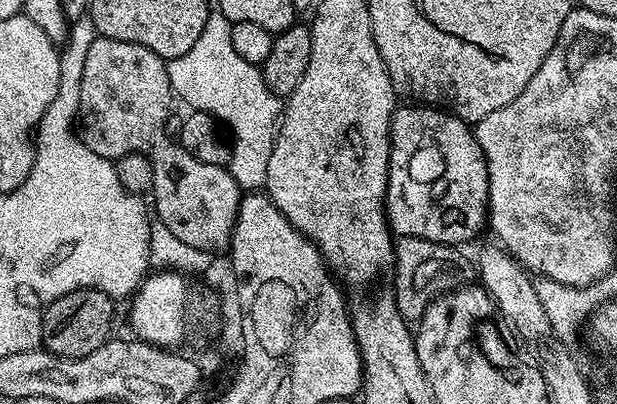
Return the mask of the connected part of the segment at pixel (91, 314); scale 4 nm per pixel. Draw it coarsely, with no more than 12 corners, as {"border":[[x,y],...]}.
{"border":[[69,291],[43,311],[42,348],[97,351],[112,336],[116,298]]}

